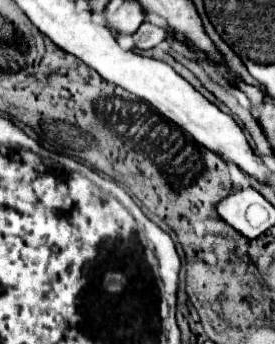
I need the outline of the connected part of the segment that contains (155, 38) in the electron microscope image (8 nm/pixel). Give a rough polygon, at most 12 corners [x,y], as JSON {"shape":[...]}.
{"shape":[[143,22],[133,34],[135,48],[159,46],[167,30],[153,22]]}

